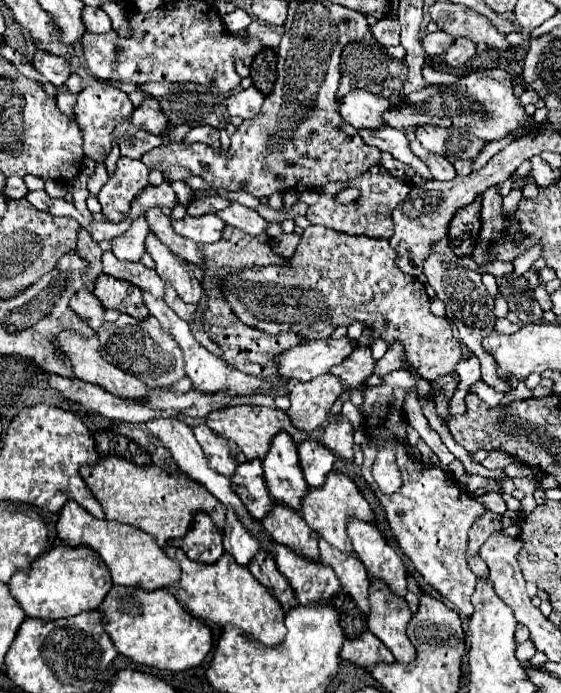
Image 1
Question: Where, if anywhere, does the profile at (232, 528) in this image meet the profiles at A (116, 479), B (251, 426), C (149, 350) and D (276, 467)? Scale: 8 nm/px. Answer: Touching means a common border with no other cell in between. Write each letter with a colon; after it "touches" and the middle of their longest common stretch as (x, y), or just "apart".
A: touches (225, 517)
B: apart
C: apart
D: apart

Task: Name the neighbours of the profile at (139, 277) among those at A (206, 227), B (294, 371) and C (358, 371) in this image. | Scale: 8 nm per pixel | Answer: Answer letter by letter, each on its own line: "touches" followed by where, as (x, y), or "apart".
A: apart
B: apart
C: apart

